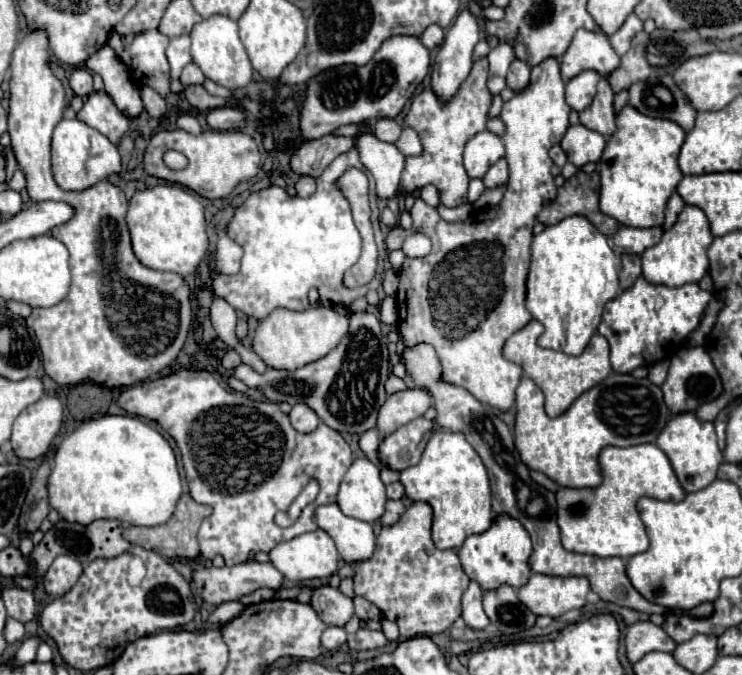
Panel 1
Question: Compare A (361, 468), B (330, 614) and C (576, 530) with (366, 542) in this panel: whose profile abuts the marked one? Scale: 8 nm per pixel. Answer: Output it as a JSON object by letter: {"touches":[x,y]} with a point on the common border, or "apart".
{"A":{"touches":[353,517]},"B":"apart","C":"apart"}

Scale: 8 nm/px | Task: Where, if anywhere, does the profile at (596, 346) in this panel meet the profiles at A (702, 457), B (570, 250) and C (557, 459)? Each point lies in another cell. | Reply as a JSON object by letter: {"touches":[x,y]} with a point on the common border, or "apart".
{"A":"apart","B":{"touches":[556,349]},"C":{"touches":[570,405]}}

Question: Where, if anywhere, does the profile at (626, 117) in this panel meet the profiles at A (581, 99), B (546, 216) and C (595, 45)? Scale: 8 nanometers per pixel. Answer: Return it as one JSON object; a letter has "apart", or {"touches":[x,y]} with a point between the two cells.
{"A":"apart","B":{"touches":[598,201]},"C":"apart"}

